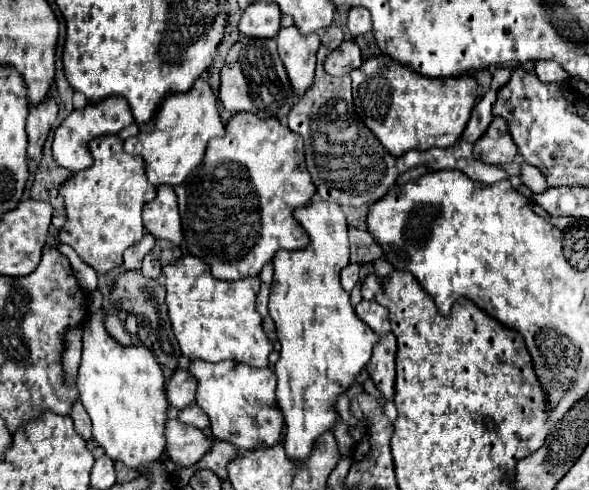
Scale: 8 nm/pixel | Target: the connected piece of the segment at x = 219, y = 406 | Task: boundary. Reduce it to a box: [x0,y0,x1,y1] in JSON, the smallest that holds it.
[190,361,284,451]

